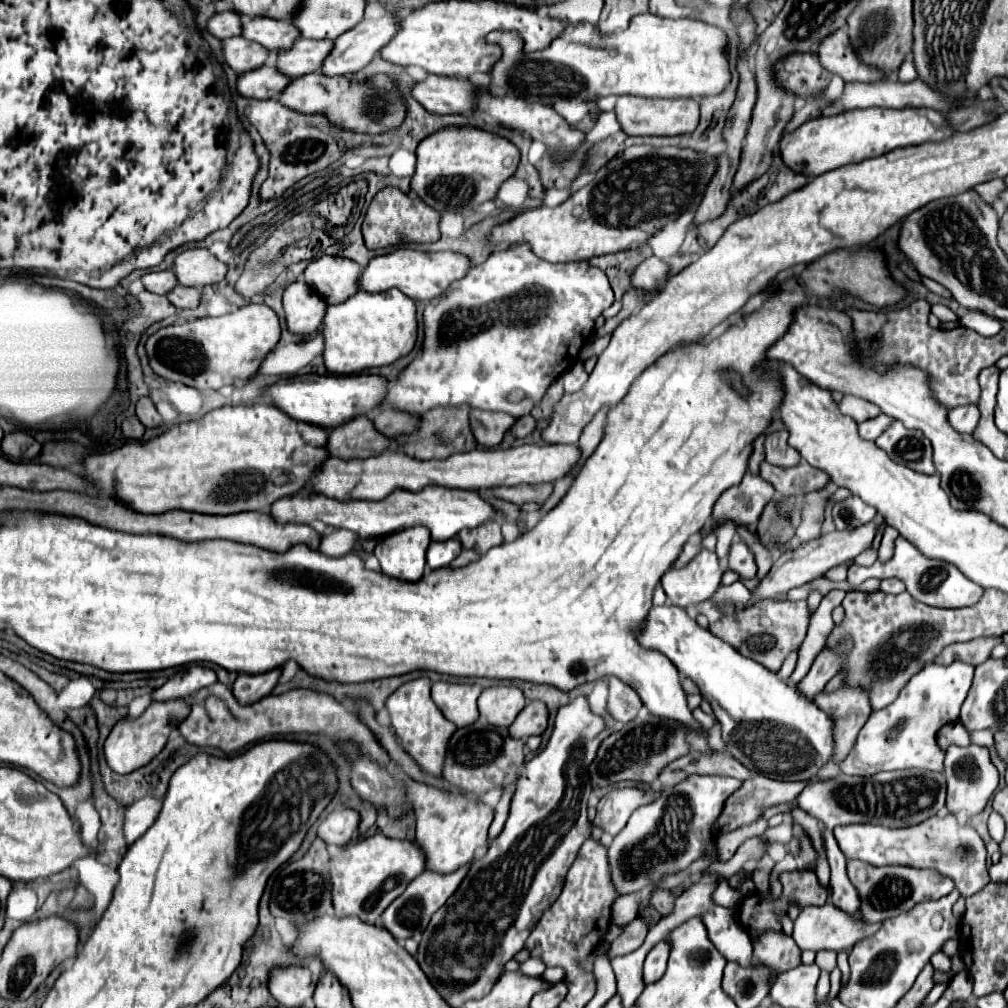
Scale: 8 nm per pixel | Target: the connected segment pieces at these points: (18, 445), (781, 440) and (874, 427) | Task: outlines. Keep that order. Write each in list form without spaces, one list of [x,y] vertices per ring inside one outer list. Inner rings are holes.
[[[13,430],[9,434],[3,436],[3,444],[1,444],[1,450],[7,454],[7,456],[13,456],[13,458],[35,458],[41,450],[41,444],[27,432],[23,430]]]
[[[783,430],[771,432],[765,438],[765,460],[775,466],[795,466],[799,462],[799,452],[787,444],[787,434]]]
[[[879,414],[873,420],[865,420],[859,424],[859,436],[863,440],[875,440],[891,422],[893,422],[893,418],[889,418],[887,414]]]

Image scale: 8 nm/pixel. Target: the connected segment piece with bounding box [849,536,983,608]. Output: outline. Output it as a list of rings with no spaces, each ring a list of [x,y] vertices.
[[[899,536],[895,540],[895,552],[893,552],[893,556],[887,562],[877,560],[873,566],[867,566],[867,568],[865,566],[855,566],[855,564],[849,568],[849,582],[855,588],[861,582],[865,582],[867,578],[879,578],[879,580],[899,578],[899,580],[905,582],[907,592],[917,602],[923,602],[923,604],[929,604],[929,606],[939,606],[939,608],[963,608],[963,606],[971,606],[983,594],[983,588],[979,584],[971,582],[969,578],[965,578],[953,564],[943,562],[943,560],[929,560],[929,558],[925,558],[903,536]]]

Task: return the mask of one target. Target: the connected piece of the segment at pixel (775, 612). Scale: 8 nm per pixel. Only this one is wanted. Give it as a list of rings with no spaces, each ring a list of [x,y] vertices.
[[[761,600],[751,608],[745,608],[745,612],[729,614],[723,620],[717,620],[709,626],[709,630],[721,638],[723,642],[731,644],[737,652],[743,656],[749,656],[763,664],[767,670],[777,672],[783,664],[783,660],[791,654],[791,650],[799,650],[809,626],[811,610],[807,606],[807,600],[799,602],[775,602],[775,600]]]

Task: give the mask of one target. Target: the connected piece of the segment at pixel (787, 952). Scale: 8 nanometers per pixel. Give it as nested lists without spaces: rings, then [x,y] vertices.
[[[765,930],[753,938],[755,958],[767,966],[771,966],[777,974],[799,966],[799,948],[795,940],[785,932]]]

